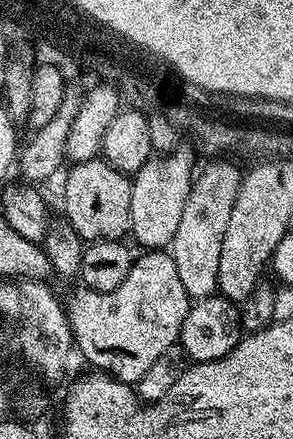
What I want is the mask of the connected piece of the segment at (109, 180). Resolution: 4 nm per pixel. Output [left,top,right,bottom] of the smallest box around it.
[62,157,132,244]

